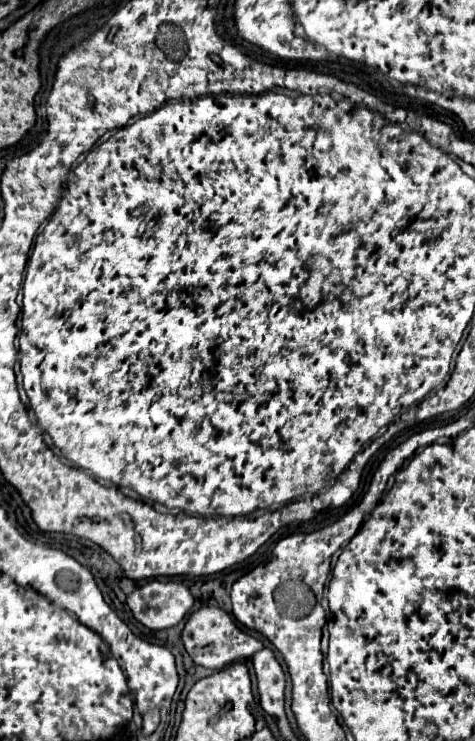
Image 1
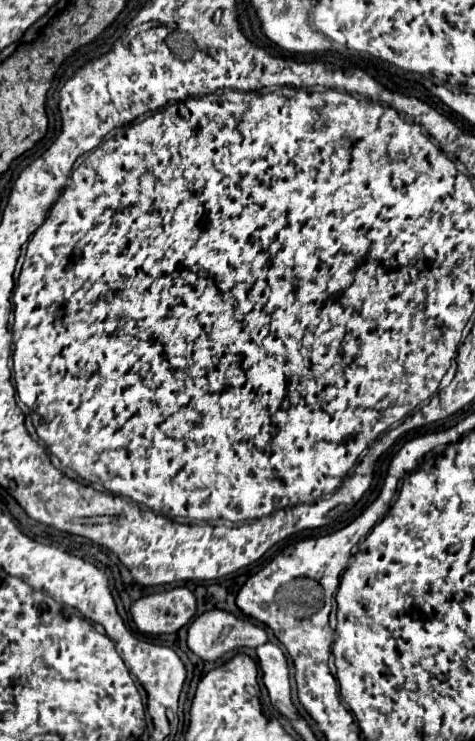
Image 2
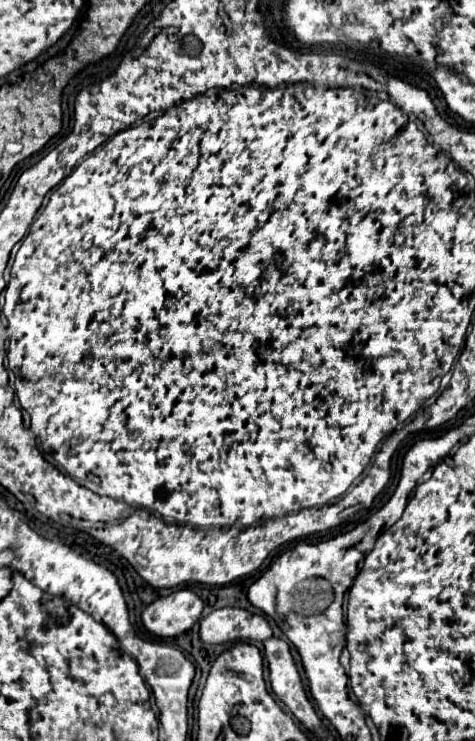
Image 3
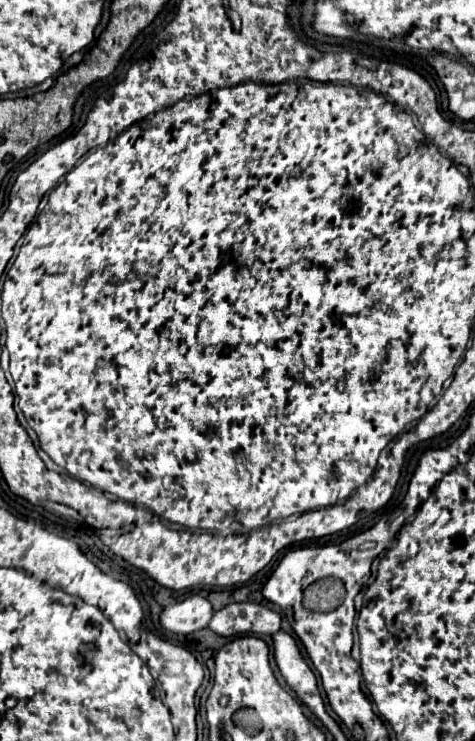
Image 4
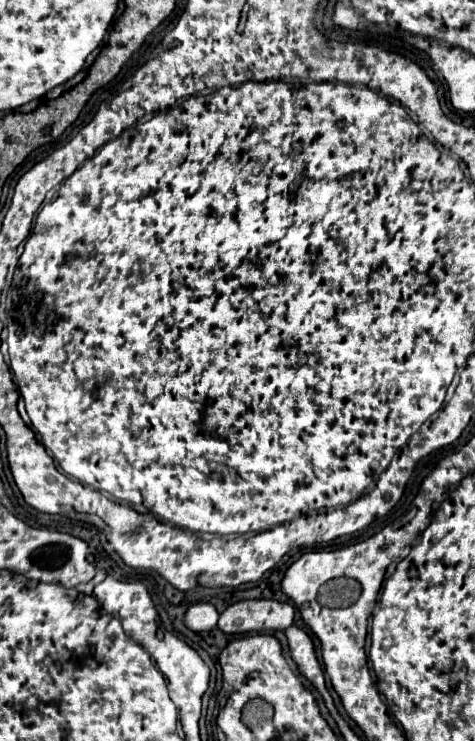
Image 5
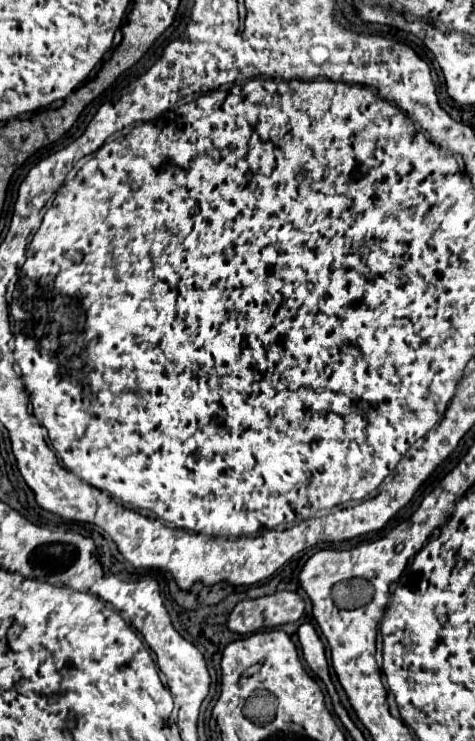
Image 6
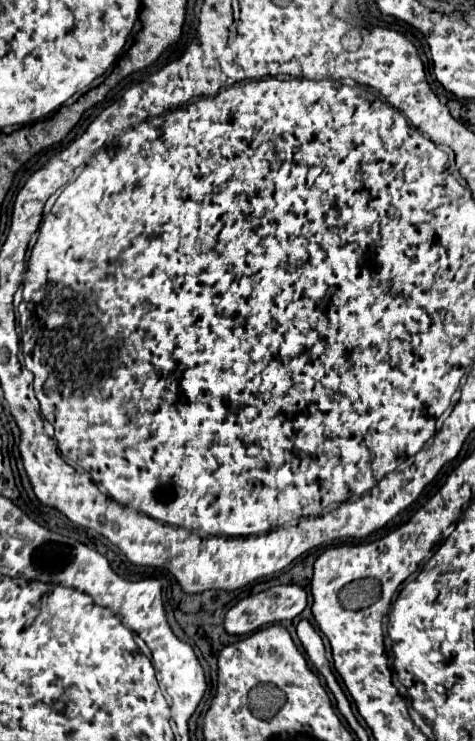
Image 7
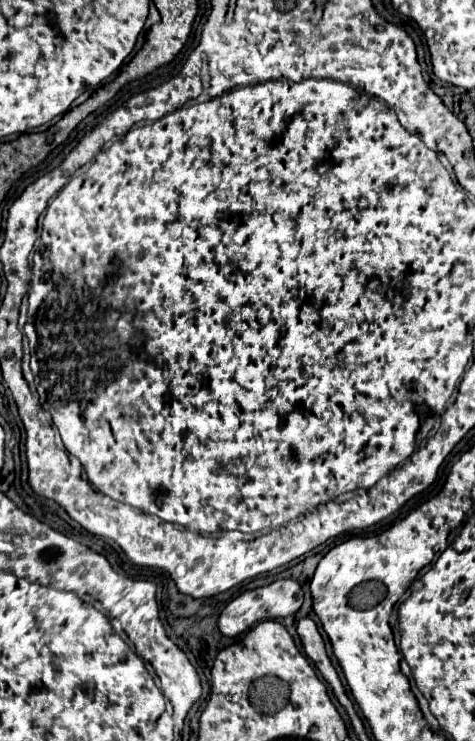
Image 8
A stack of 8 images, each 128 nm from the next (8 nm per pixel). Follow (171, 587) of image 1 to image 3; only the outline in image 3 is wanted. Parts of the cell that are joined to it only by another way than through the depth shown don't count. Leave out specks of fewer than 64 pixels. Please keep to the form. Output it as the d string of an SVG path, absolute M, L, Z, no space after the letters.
M182 588L170 596L158 598L142 612L142 622L148 632L160 638L180 636L200 620L204 602L192 590Z

